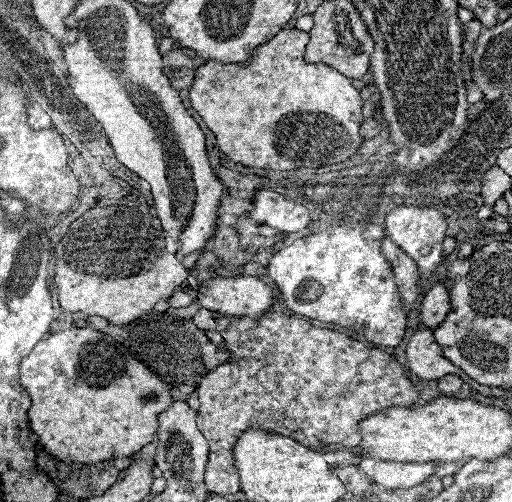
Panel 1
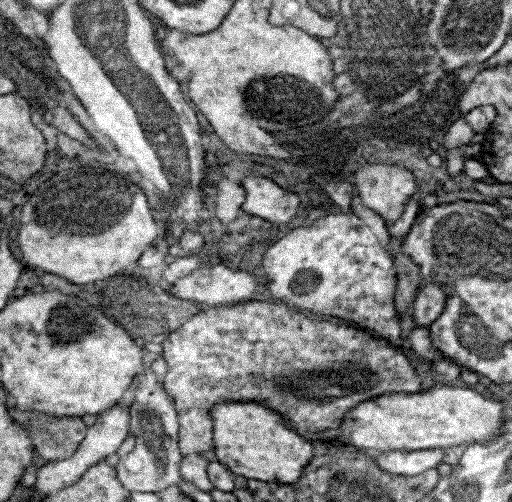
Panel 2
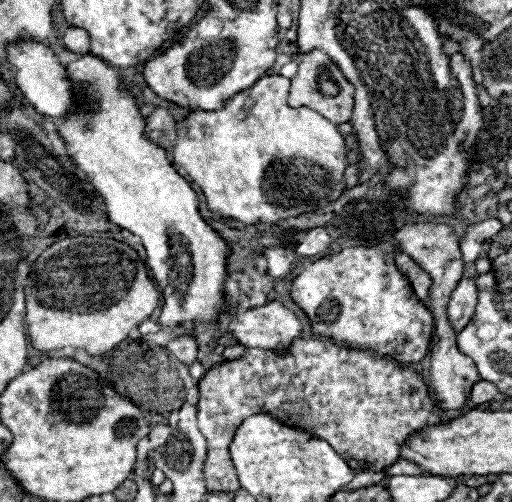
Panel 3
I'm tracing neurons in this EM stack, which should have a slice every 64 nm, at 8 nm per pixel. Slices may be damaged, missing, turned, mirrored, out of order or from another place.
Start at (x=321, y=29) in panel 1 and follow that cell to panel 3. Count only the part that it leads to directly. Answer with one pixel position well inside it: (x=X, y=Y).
(x=320, y=85)

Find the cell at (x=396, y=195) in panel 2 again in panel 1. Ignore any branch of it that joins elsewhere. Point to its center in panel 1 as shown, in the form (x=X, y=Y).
(x=418, y=231)

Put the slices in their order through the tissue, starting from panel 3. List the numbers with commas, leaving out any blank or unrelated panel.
3, 1, 2

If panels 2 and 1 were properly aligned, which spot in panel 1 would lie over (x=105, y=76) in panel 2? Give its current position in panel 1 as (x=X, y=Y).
(x=109, y=84)

